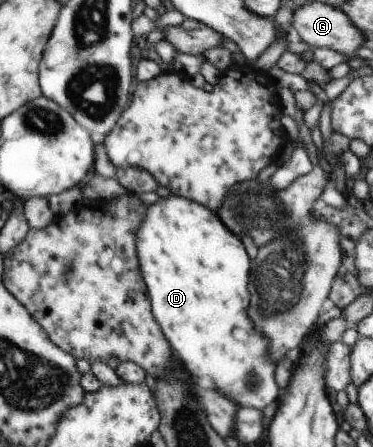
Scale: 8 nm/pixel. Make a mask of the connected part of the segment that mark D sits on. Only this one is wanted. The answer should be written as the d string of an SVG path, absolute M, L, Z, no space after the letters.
M173 195L148 205L146 216L138 228L137 250L153 315L173 348L173 356L180 358L187 373L194 380L209 376L216 391L237 407L262 410L276 402L281 394L274 380L277 363L268 358L268 340L256 332L254 322L248 316L251 260L239 237L209 208Z

